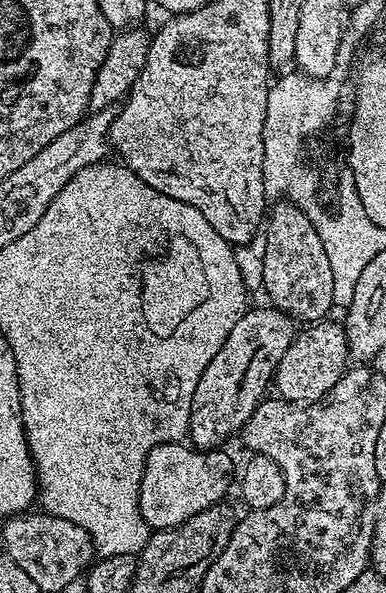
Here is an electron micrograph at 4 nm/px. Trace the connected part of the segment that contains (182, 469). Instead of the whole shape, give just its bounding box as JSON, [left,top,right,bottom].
[140,442,238,531]

